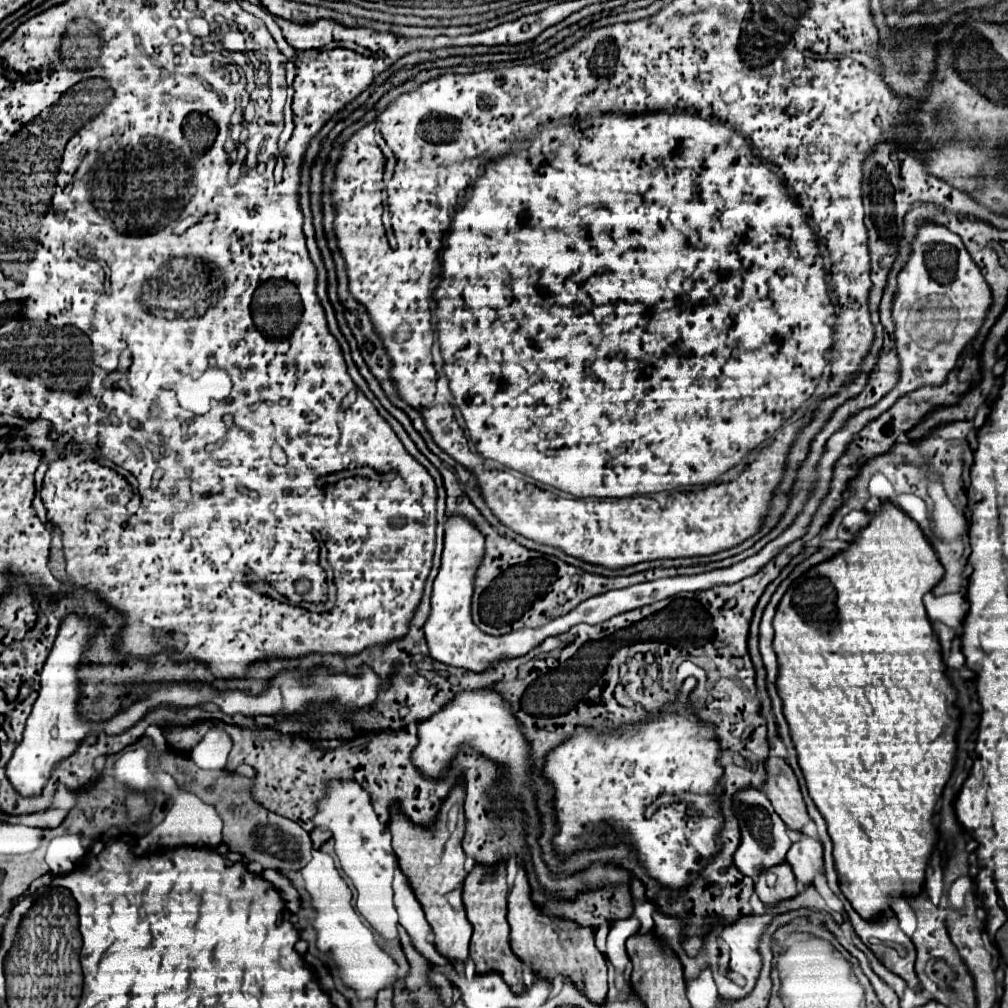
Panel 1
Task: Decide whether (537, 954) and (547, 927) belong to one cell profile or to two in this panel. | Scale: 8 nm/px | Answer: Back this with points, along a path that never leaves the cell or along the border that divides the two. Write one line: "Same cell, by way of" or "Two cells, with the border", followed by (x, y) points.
Same cell, by way of (548, 942)

